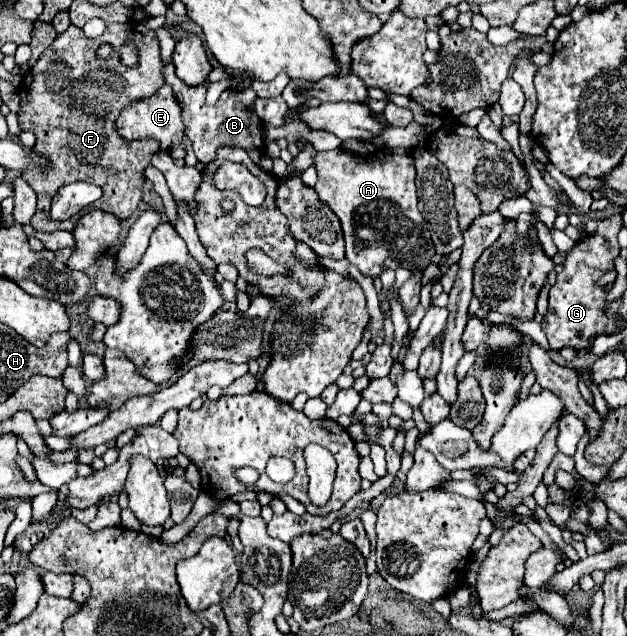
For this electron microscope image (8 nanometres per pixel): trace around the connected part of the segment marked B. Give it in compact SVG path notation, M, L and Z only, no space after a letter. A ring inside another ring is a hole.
M167 64L165 66L165 82L173 88L175 98L179 100L181 108L183 108L183 122L185 122L185 134L193 144L195 156L199 162L207 164L211 160L215 160L215 154L219 148L223 146L239 146L243 150L249 152L251 160L259 162L265 154L265 140L259 128L259 118L255 116L253 110L249 110L239 98L237 98L237 90L225 90L217 102L215 108L205 104L205 96L203 96L203 86L187 86L183 84L183 80L179 80L175 76L175 66ZM257 152L257 154L255 154Z

